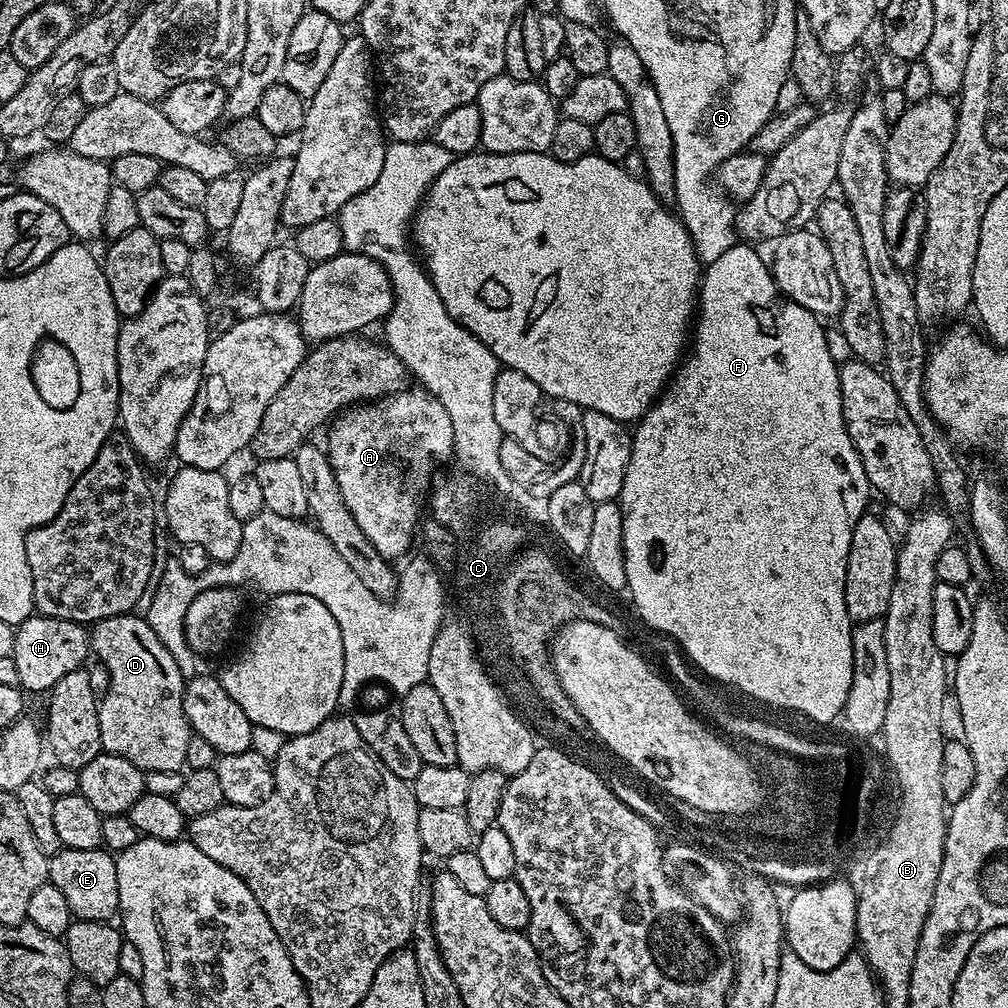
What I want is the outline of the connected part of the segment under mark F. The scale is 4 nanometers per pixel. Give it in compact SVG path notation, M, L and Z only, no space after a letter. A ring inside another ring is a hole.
M744 242L733 244L722 258L703 269L698 293L698 311L694 316L694 335L690 351L683 357L659 400L635 425L629 464L618 503L624 509L624 561L627 595L632 595L636 612L653 633L664 633L676 640L685 657L709 681L729 684L772 708L801 712L816 724L828 724L844 711L854 674L852 630L854 622L846 610L846 562L850 538L858 518L869 511L870 485L858 450L844 425L840 369L830 358L828 333L821 317L798 303L778 294L769 261Z

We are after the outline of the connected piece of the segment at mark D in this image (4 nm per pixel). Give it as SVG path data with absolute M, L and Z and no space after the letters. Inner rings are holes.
M125 614L123 616L111 616L100 621L90 632L90 648L94 653L95 659L99 663L104 664L110 670L110 686L108 692L99 701L100 709L98 710L98 730L102 730L102 749L105 752L126 758L130 762L134 762L134 766L141 768L145 774L154 770L174 770L181 771L186 765L186 746L190 743L193 730L188 724L186 718L186 710L184 709L184 686L186 683L186 675L180 669L180 664L176 661L176 656L171 652L169 645L165 641L158 638L158 634L154 634L154 630L150 630L147 619L136 617L136 614Z

